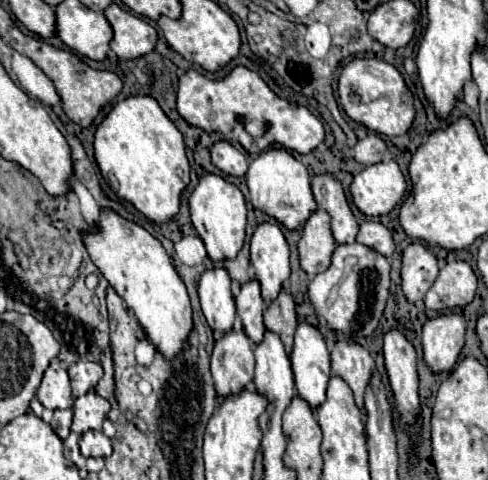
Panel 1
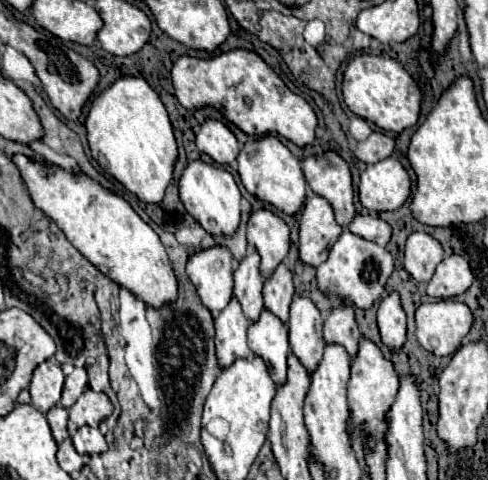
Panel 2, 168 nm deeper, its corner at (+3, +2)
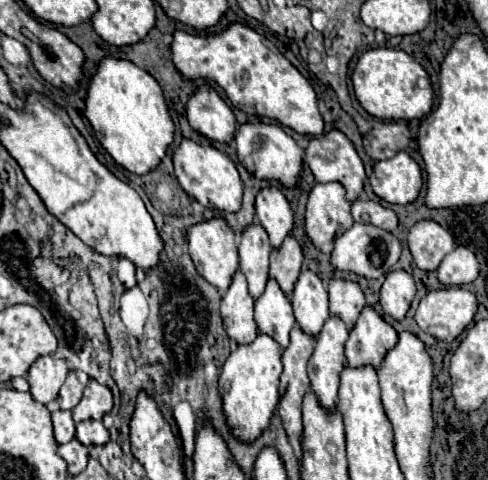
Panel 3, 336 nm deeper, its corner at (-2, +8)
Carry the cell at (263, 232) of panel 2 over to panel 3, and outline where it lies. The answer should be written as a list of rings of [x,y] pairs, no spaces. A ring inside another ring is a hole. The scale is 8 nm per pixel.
[[[274,186],[262,188],[256,196],[256,216],[262,228],[268,232],[272,248],[278,248],[284,242],[284,238],[292,232],[292,208],[286,196]]]

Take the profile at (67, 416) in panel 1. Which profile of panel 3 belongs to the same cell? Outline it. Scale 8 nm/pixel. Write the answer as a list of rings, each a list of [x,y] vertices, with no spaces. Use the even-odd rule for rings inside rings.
[[[70,410],[52,412],[52,424],[54,424],[54,438],[58,444],[66,444],[74,438],[74,420]]]

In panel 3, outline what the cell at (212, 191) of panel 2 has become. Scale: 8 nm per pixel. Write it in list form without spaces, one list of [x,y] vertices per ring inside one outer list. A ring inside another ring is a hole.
[[[182,140],[180,148],[174,152],[174,174],[182,186],[182,190],[198,200],[204,208],[214,208],[222,212],[238,212],[242,206],[242,190],[244,184],[236,170],[236,164],[228,158],[228,154],[216,150],[214,146],[200,146],[192,140]]]

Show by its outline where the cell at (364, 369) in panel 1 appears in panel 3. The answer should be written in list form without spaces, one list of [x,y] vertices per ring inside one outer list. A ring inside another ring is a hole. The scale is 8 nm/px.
[[[330,280],[328,296],[330,296],[330,314],[340,316],[346,328],[352,330],[352,324],[356,324],[360,312],[366,306],[360,286],[348,280]]]

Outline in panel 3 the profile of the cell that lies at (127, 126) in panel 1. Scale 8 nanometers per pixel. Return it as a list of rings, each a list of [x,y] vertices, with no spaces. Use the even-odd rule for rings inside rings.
[[[104,58],[90,80],[84,114],[104,150],[132,174],[142,176],[156,170],[174,142],[176,128],[164,102],[162,88],[146,70],[128,60]]]

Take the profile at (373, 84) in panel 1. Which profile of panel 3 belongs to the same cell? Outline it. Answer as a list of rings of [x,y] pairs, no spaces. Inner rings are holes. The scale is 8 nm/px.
[[[372,48],[366,50],[352,72],[352,86],[360,106],[380,120],[412,120],[432,110],[434,90],[426,70],[404,50]]]

